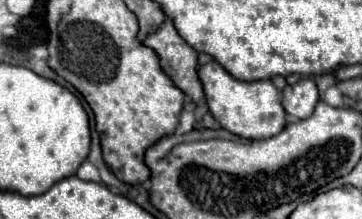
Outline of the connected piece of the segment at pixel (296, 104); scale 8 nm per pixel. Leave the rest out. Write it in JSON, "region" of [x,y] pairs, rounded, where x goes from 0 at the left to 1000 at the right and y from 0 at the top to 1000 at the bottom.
{"region":[[[834,356],[812,393],[785,402],[785,502],[818,539],[851,539],[878,466],[878,402],[856,356]]]}

